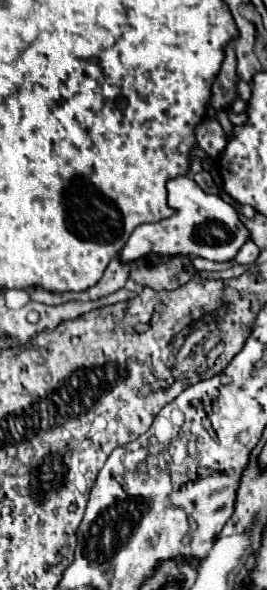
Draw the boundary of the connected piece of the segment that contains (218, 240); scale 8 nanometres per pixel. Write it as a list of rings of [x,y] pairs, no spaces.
[[[188,175],[168,181],[168,205],[176,213],[158,223],[146,223],[134,229],[128,243],[120,251],[120,259],[132,263],[148,253],[158,255],[190,255],[206,257],[210,261],[232,261],[240,247],[250,239],[248,229],[240,221],[236,209],[218,195],[204,193]]]

